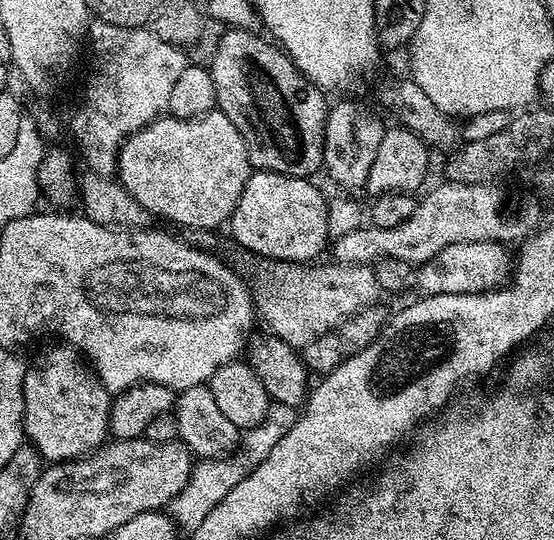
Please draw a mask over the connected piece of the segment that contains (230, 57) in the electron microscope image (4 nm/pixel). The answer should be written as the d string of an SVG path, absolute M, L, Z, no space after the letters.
M225 28L222 39L218 43L218 51L214 55L211 63L212 78L214 79L214 91L216 92L216 103L219 112L226 115L226 119L230 119L230 123L234 123L234 127L238 127L238 131L244 136L244 142L248 148L248 161L251 163L253 170L263 171L266 173L281 173L282 175L290 175L291 177L311 178L312 173L320 173L324 164L324 123L328 120L328 110L330 108L329 98L323 89L316 85L311 85L307 79L300 73L300 70L292 64L288 54L280 48L279 45L273 43L267 36L261 35L259 32L251 29L233 29Z

